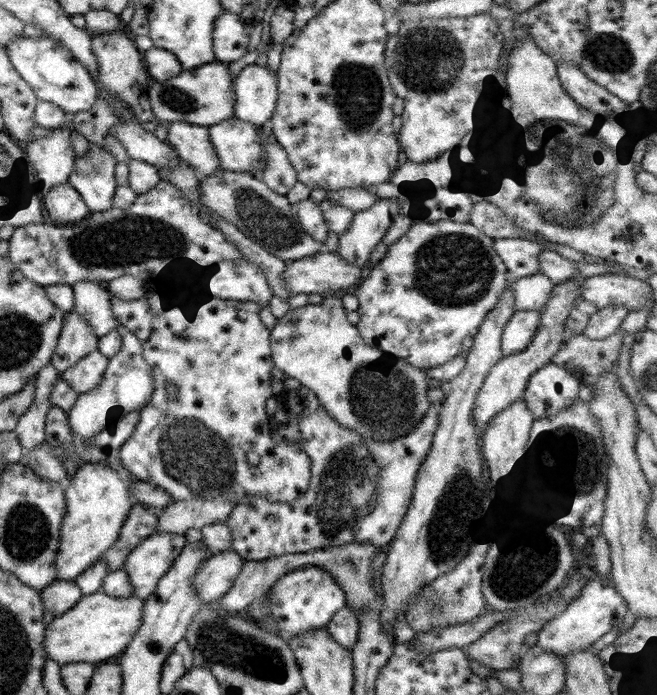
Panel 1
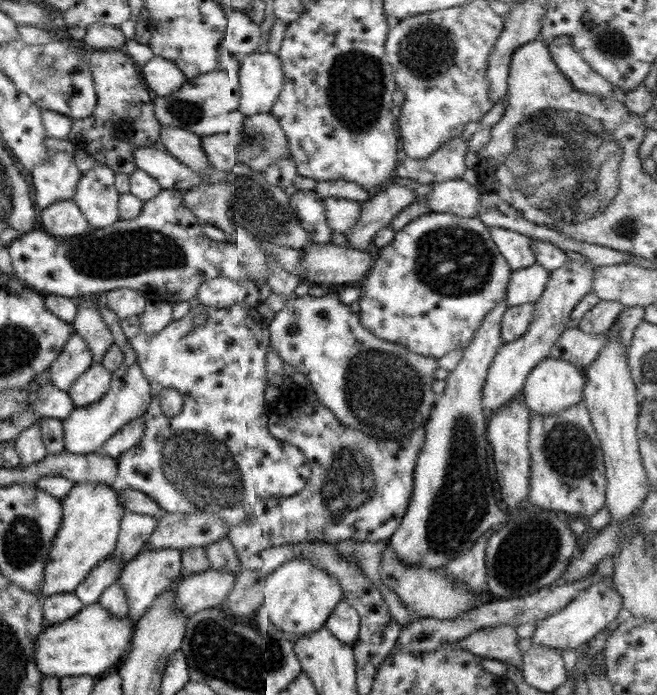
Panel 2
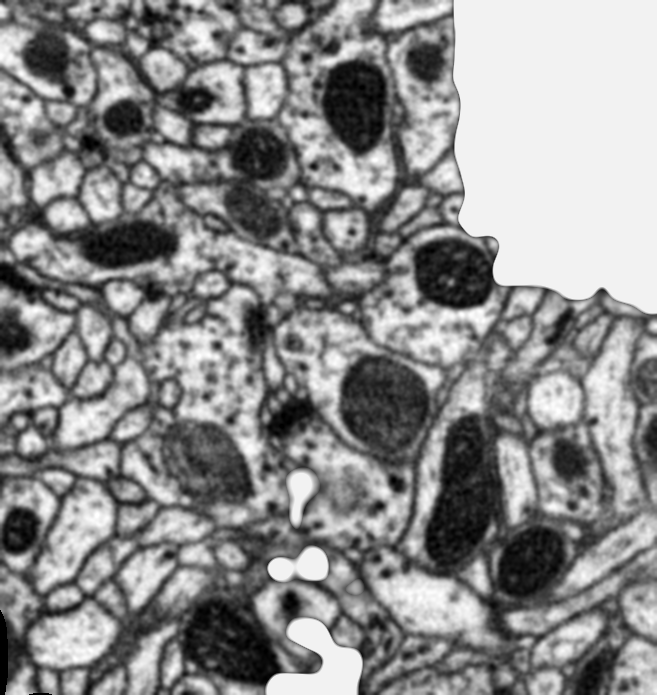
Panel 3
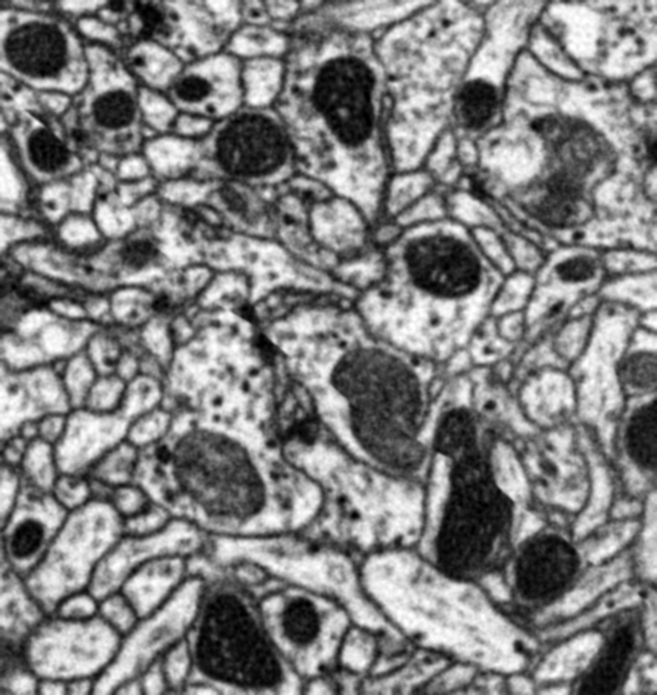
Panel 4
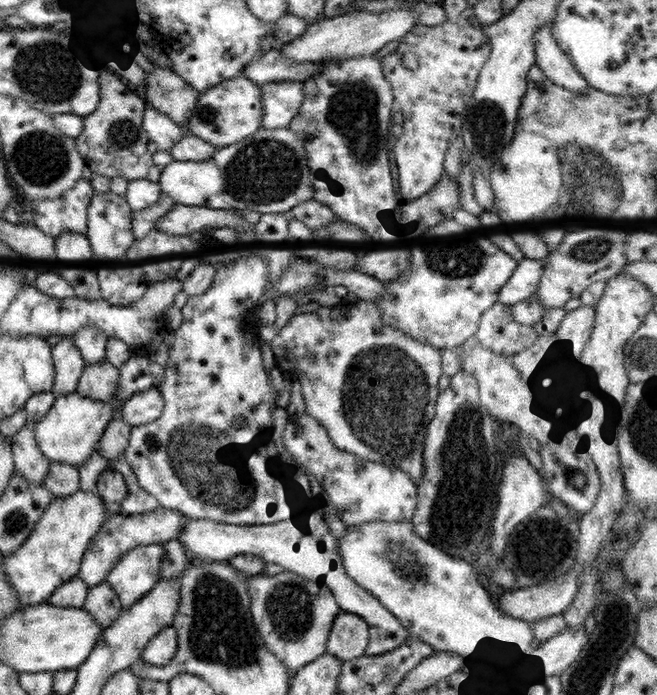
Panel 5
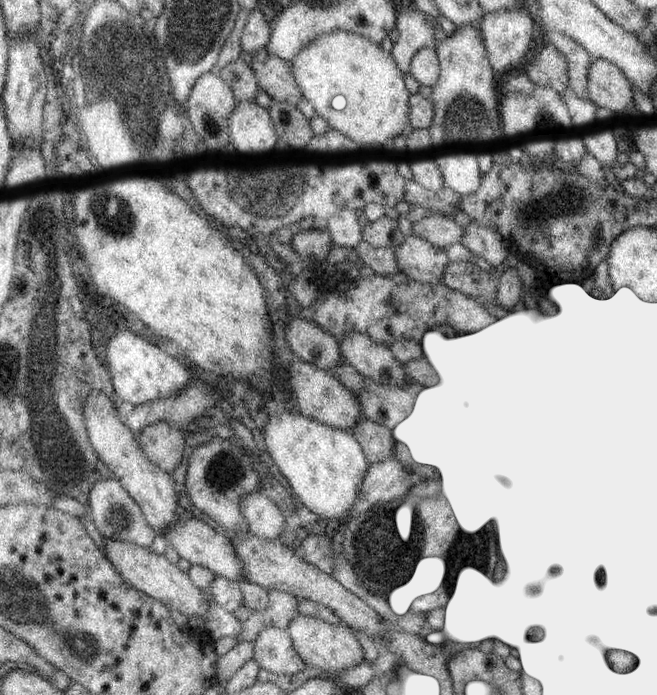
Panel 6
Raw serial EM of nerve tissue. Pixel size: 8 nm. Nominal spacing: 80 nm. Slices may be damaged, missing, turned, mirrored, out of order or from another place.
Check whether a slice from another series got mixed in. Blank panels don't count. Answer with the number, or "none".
6

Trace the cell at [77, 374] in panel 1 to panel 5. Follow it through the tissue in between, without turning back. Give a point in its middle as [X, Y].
[98, 383]

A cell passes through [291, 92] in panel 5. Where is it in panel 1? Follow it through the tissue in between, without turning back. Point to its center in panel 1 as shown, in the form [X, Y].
[256, 88]

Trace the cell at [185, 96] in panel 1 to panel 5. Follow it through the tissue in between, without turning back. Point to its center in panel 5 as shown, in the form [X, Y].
[231, 111]

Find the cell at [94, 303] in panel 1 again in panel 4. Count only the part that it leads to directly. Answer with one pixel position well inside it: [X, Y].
[103, 351]

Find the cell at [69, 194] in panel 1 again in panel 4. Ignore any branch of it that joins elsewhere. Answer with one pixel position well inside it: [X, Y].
[78, 233]

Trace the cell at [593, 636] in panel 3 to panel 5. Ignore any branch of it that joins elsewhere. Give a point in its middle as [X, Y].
[550, 660]

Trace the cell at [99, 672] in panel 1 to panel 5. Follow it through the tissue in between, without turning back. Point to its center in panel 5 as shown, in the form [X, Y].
[121, 693]

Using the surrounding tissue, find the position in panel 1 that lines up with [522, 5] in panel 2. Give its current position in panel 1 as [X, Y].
[522, 15]

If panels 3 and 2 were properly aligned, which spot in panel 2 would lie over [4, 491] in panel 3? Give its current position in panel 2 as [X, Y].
[4, 501]

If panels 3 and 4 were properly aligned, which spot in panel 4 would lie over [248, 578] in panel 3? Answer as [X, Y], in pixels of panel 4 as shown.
[258, 586]

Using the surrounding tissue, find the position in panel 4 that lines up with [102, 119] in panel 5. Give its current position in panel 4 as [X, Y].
[91, 95]

